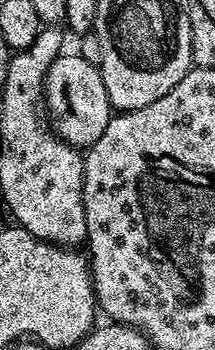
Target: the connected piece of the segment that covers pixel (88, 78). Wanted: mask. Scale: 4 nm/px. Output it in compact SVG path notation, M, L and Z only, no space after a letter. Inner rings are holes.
M80 54L59 55L56 61L52 61L46 74L44 111L59 139L72 147L89 149L98 140L100 133L108 129L108 121L112 118L108 89L104 89L101 70L84 61Z

